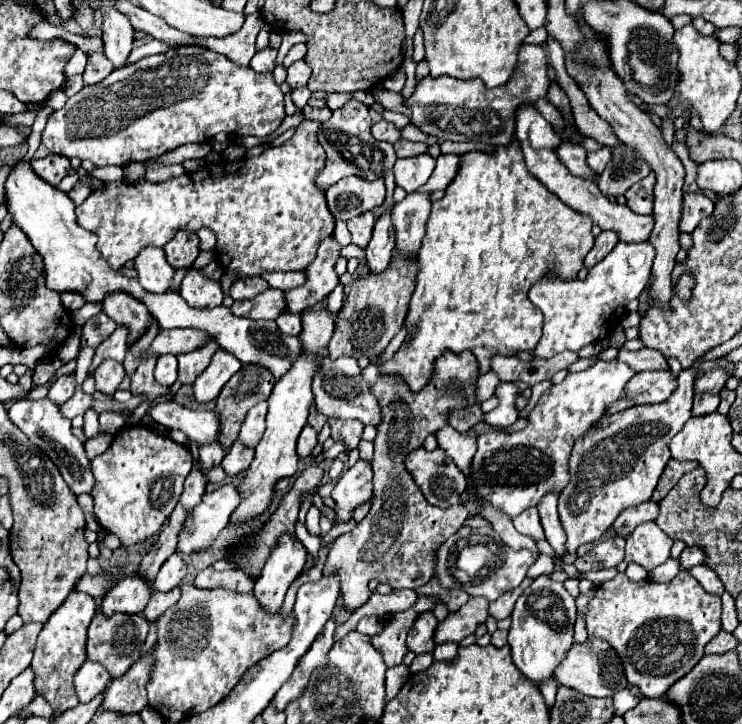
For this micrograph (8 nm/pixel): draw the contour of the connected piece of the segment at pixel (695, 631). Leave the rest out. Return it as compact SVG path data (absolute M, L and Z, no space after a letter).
M619 572L613 580L607 580L597 588L585 610L585 626L589 638L601 638L615 648L631 686L637 686L647 698L661 698L679 678L691 672L691 668L703 658L705 644L721 632L721 598L705 592L689 572L679 572L667 584L649 578L631 582L623 572Z

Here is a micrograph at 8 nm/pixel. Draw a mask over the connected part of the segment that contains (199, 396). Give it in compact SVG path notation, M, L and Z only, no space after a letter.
M217 350L215 356L211 358L211 364L205 368L205 372L201 376L197 376L195 384L193 384L193 396L199 404L207 404L217 400L221 388L225 386L225 382L241 368L241 362L237 358L233 358L229 352L225 350Z

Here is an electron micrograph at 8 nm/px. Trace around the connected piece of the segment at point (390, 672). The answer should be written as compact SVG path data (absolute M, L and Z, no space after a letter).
M399 664L399 666L387 668L387 696L385 696L387 702L399 694L399 690L407 682L407 678L409 678L409 668L407 666Z

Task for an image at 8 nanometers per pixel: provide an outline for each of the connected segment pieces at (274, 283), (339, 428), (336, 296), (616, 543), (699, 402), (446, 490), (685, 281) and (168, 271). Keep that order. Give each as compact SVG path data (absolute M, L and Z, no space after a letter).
M277 272L277 274L263 274L263 278L271 284L271 288L279 288L283 292L289 292L293 288L299 288L307 282L307 274L301 272Z
M329 418L329 426L333 440L343 440L347 444L347 452L357 448L357 442L361 440L361 432L363 432L363 424L359 420Z
M337 284L335 290L327 296L327 308L329 310L339 310L343 306L343 284Z
M611 538L589 550L585 556L575 560L575 568L579 572L597 572L603 568L615 568L623 560L623 548L625 540L623 538Z
M699 394L699 396L695 396L693 416L709 414L709 412L715 412L717 408L719 408L719 396L713 396L713 394Z
M421 446L407 454L405 468L431 504L441 508L459 504L459 492L465 490L467 478L455 462L445 456L445 450L435 448L429 452Z
M685 272L685 274L681 274L681 278L675 284L675 294L681 302L689 302L693 288L695 288L695 278L691 272Z
M145 246L135 256L135 270L139 274L139 284L147 292L165 292L171 286L175 270L165 260L165 252L157 246Z

